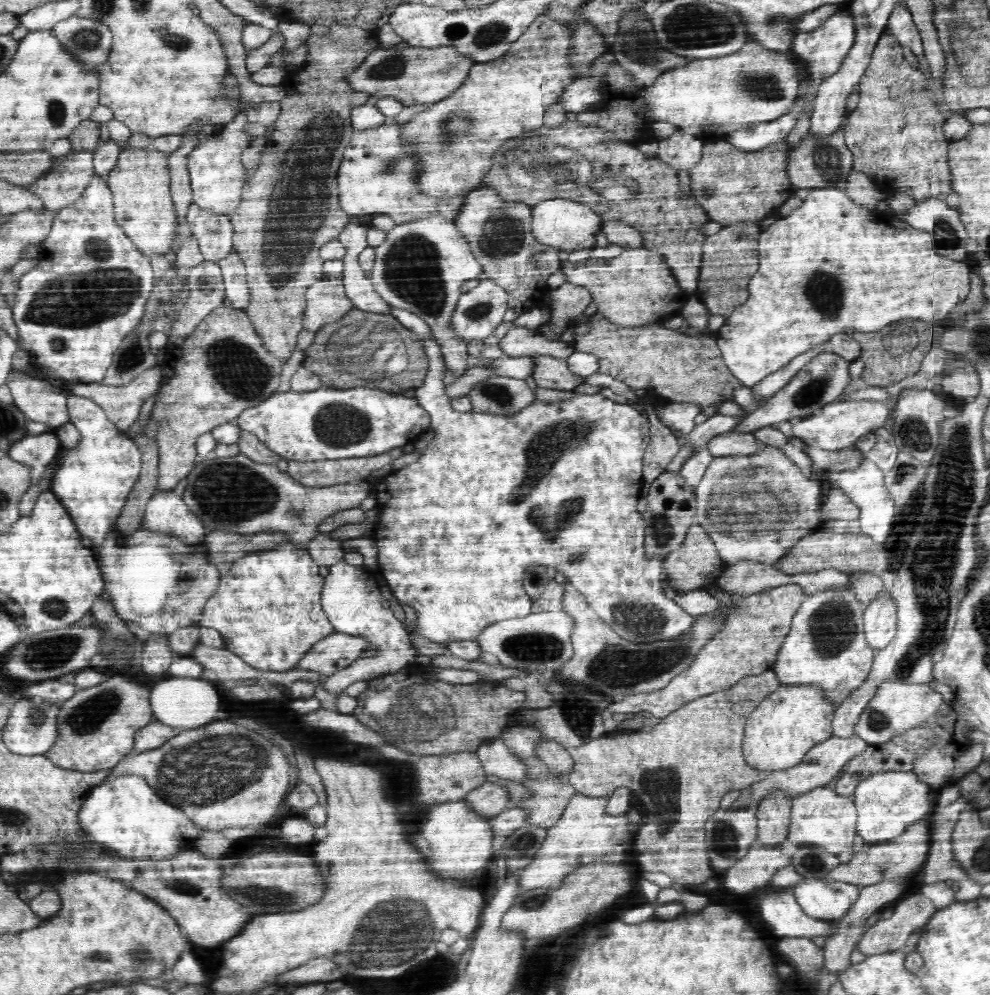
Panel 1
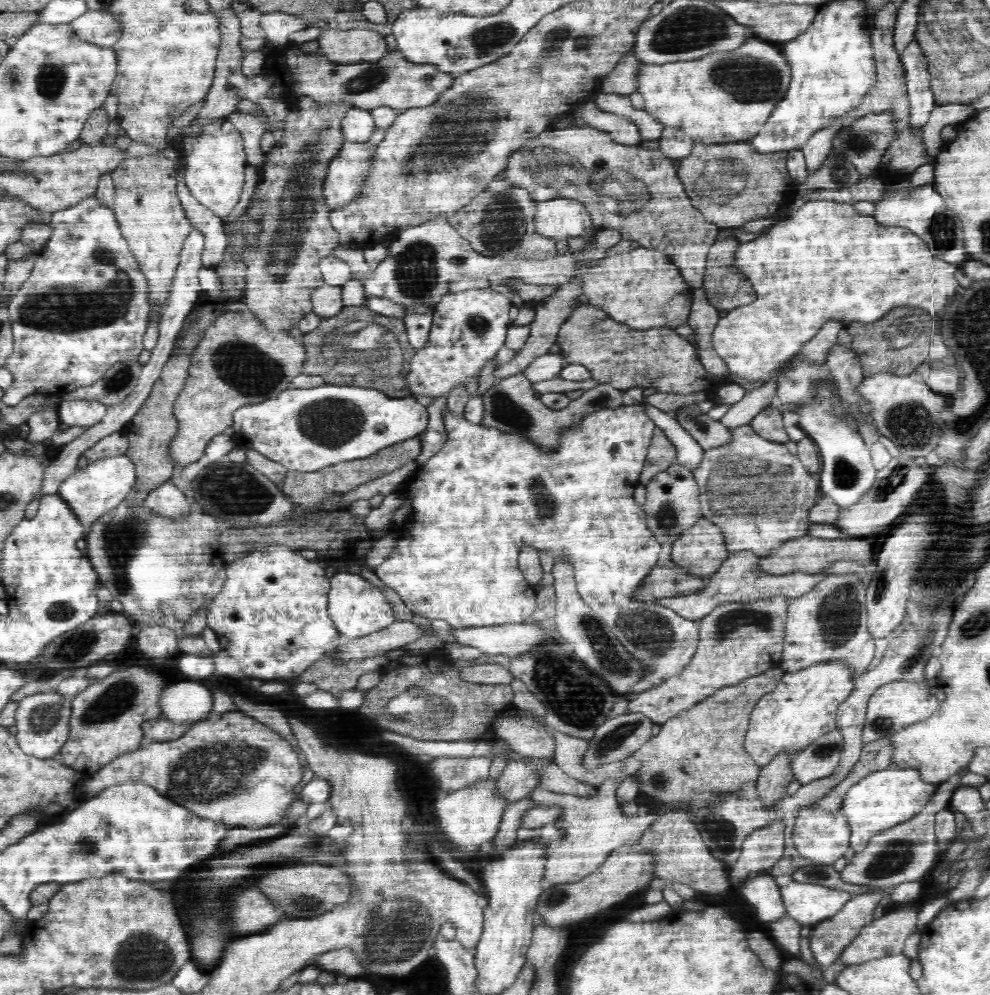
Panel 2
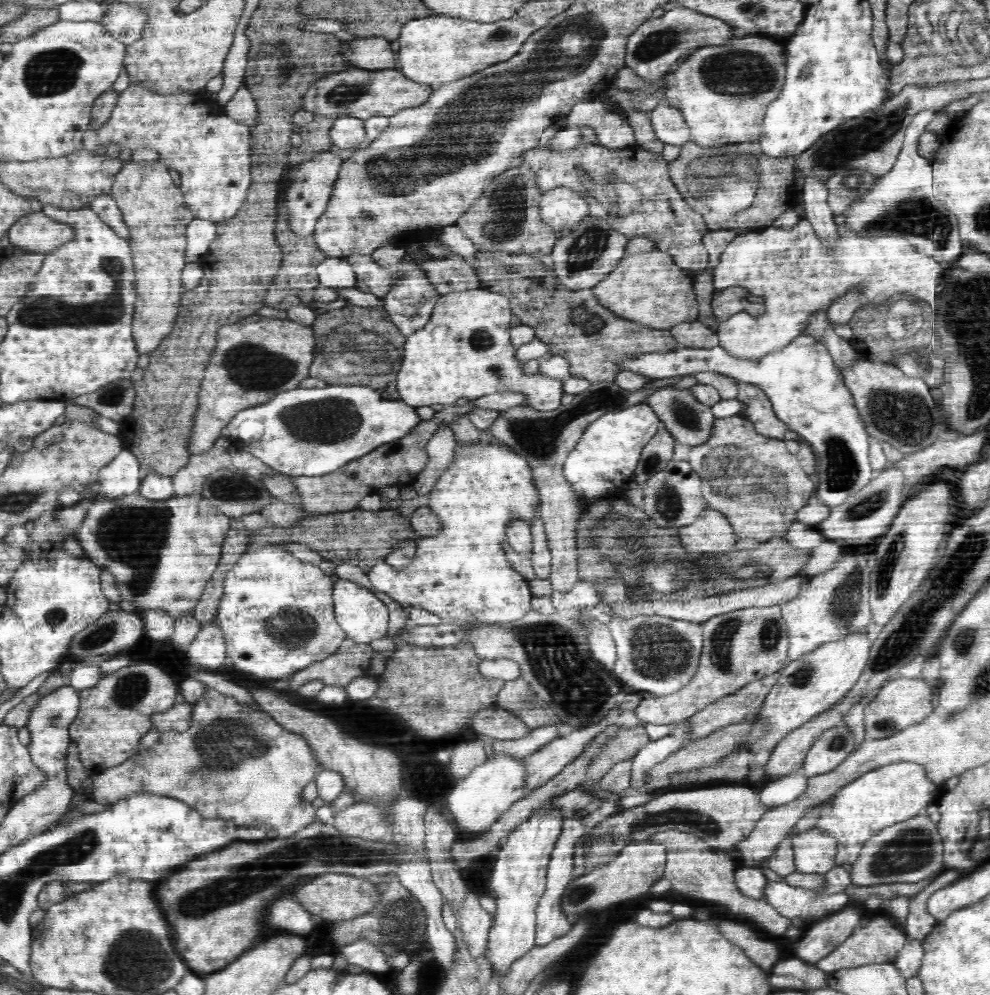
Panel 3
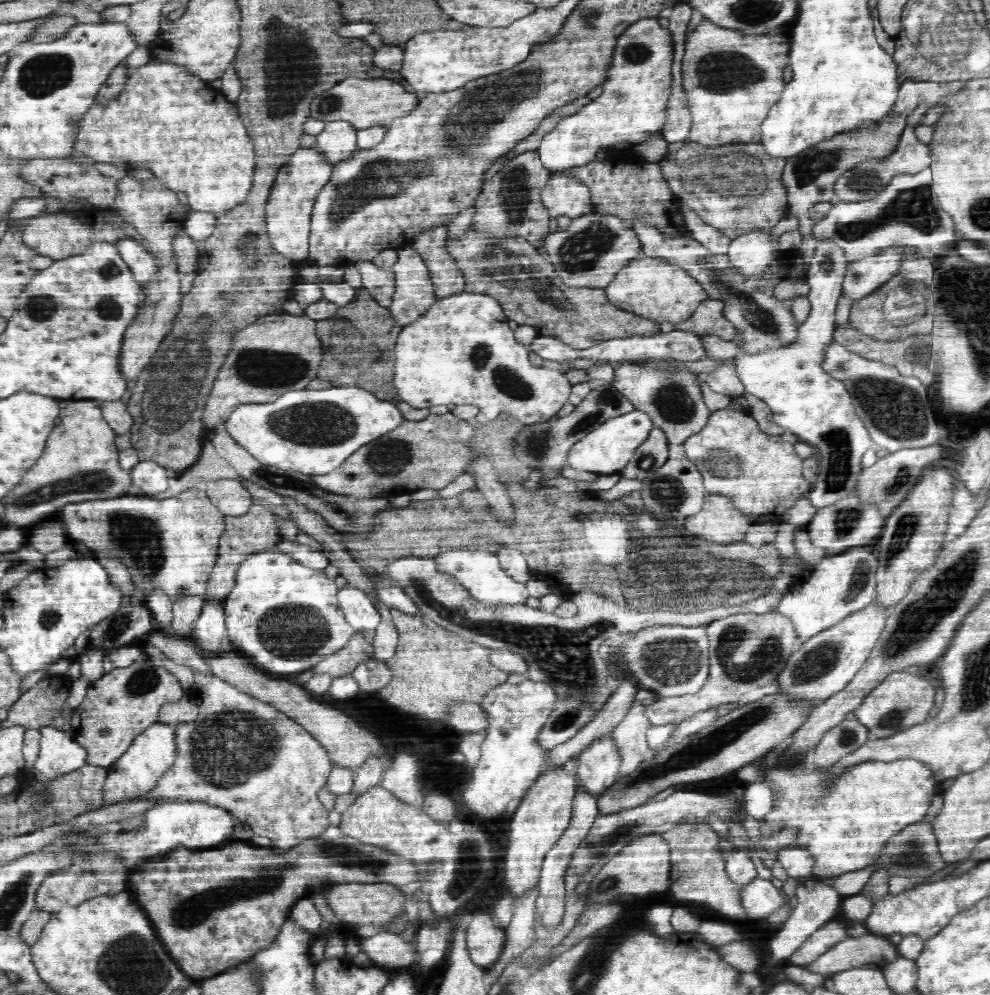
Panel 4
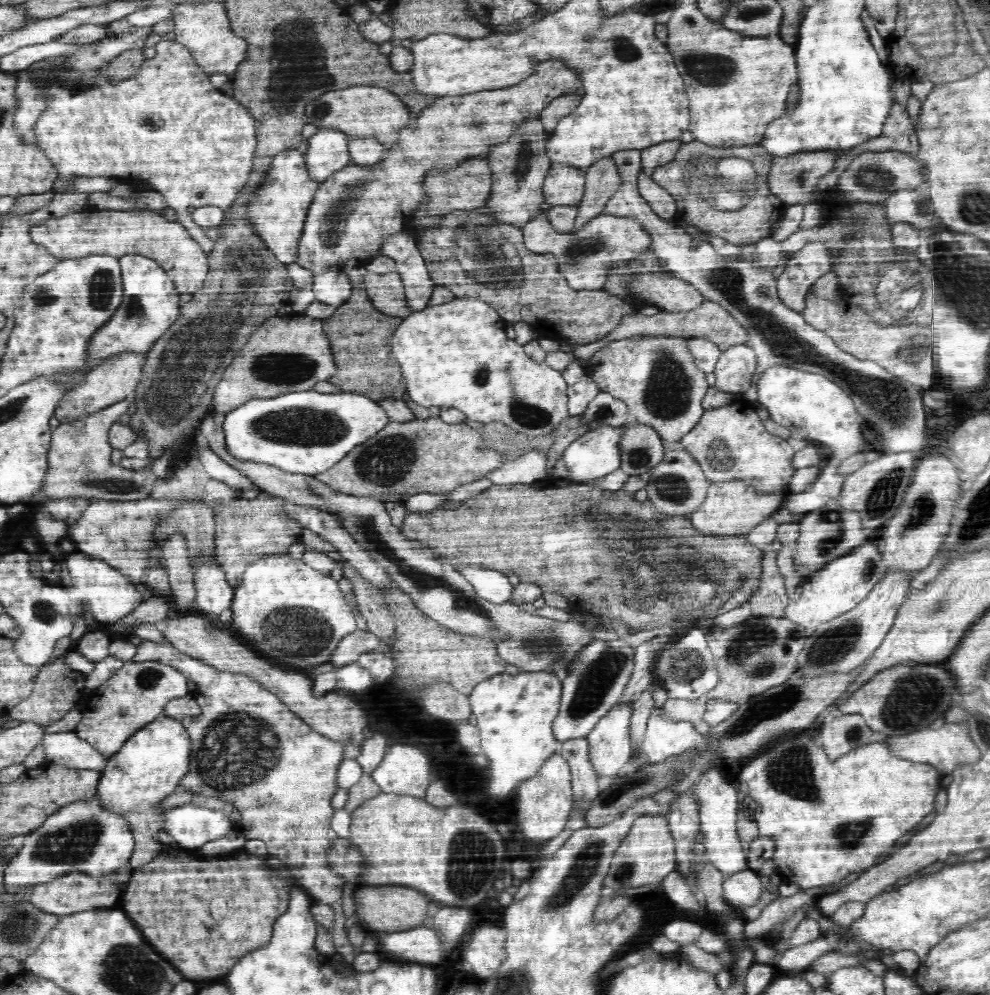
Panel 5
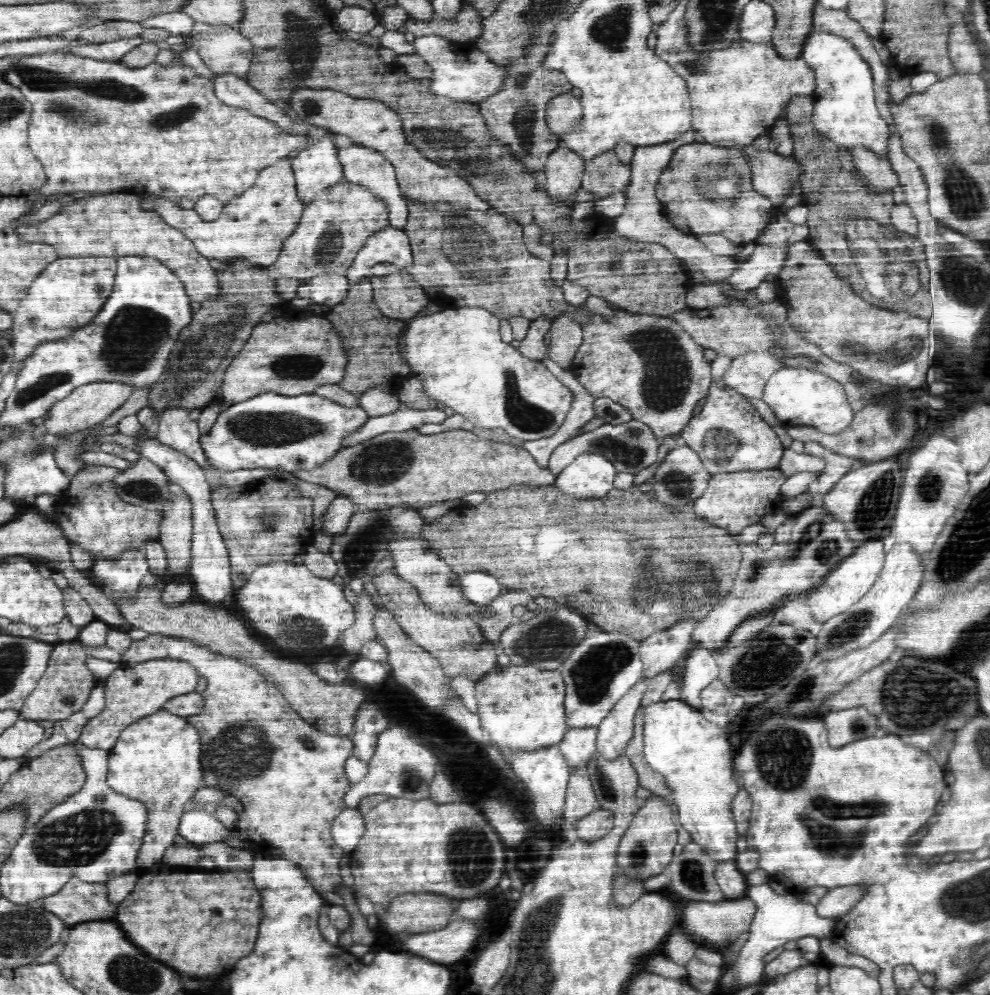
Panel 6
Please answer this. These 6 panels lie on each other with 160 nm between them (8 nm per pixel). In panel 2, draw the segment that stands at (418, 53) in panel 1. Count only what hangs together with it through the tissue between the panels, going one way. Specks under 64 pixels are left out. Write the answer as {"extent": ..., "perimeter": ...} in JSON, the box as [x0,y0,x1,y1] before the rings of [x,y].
{"extent":[284,43,456,111],"perimeter":[[[296,43],[284,46],[286,66],[294,77],[291,93],[301,97],[310,95],[318,103],[353,103],[354,108],[372,110],[378,106],[388,106],[398,111],[430,106],[438,96],[450,89],[456,76],[449,71],[438,69],[436,63],[410,62],[400,50],[388,51],[378,62],[358,62],[334,65],[323,54],[306,54]]]}

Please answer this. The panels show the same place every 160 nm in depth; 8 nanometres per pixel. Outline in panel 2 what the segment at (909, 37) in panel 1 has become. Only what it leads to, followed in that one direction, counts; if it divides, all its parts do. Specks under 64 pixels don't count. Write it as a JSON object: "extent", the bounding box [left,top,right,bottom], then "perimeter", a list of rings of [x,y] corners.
{"extent":[901,40,937,125],"perimeter":[[[915,40],[902,51],[901,63],[905,67],[912,123],[925,125],[937,104],[930,88],[927,58]]]}

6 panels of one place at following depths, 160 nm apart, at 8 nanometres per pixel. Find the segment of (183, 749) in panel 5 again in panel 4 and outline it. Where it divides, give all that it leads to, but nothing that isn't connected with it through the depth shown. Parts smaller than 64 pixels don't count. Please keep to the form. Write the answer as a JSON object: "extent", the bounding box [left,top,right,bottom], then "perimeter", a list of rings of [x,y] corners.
{"extent":[103,723,175,806],"perimeter":[[[154,723],[144,729],[130,744],[129,749],[109,766],[109,776],[106,777],[104,786],[103,806],[112,806],[120,802],[131,801],[133,796],[139,798],[146,794],[158,782],[158,778],[174,763],[175,760],[175,725]]]}

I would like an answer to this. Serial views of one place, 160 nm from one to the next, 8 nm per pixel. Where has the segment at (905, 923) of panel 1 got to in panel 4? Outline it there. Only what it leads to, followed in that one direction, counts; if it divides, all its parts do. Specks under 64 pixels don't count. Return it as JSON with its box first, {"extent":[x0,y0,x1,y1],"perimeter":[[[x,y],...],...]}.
{"extent":[804,931,899,976],"perimeter":[[[868,931],[863,937],[848,936],[804,968],[824,976],[861,968],[866,964],[882,971],[899,957],[897,946],[896,939]]]}

